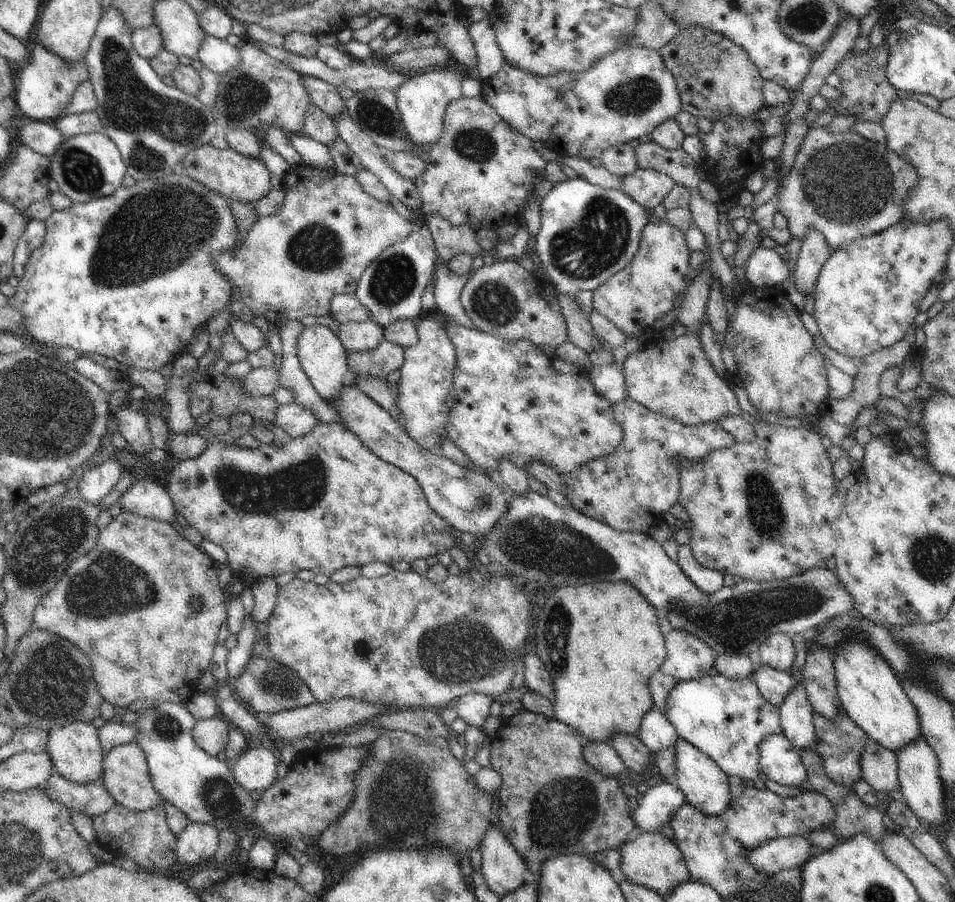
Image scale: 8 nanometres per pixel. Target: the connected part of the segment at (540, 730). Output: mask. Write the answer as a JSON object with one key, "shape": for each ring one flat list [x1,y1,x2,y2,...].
{"shape":[[522,710,516,715,505,718,505,722,502,723,499,730,492,738,490,748,490,766,498,772,503,780,499,792,499,826,506,833,508,840,514,845,518,854,524,859,530,875,534,877,538,876,542,865,548,859,553,859,560,855,571,855,576,853,577,855,584,855,585,857,593,858,596,852,602,852,602,850,621,849,637,831,637,824,633,817,633,810,630,809,630,806,628,805,629,797,624,794,622,782,615,776,603,775,602,771,595,769,589,762,586,762,586,759,582,754,582,740,575,735,574,729,566,723,563,723,556,718,548,718,544,715,537,715,528,710]]}

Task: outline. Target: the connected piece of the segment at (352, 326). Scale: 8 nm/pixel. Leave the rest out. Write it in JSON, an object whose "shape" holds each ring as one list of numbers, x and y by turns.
{"shape":[[372,318,352,321,340,326,340,342,346,351,366,354,376,350,383,341,383,327]]}

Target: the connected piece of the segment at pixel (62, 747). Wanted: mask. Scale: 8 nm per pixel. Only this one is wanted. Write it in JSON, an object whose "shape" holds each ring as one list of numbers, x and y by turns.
{"shape":[[91,721,67,724,49,731,47,741,41,749,50,755,54,770,69,781,84,784,100,779,103,773,105,752,102,750,97,734,97,728]]}

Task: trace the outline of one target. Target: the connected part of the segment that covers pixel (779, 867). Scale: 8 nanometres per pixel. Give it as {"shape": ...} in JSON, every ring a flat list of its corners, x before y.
{"shape":[[806,835,778,837,753,850,748,860,758,872,772,876,783,870,801,868,813,856,814,847]]}

